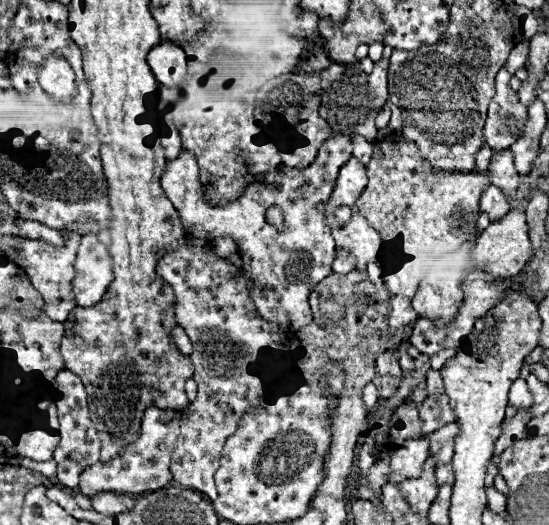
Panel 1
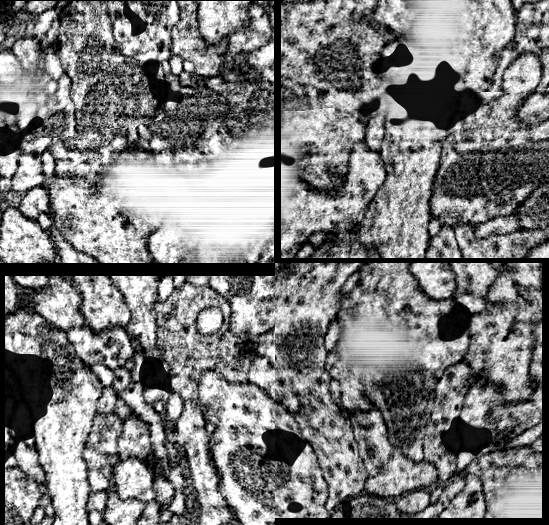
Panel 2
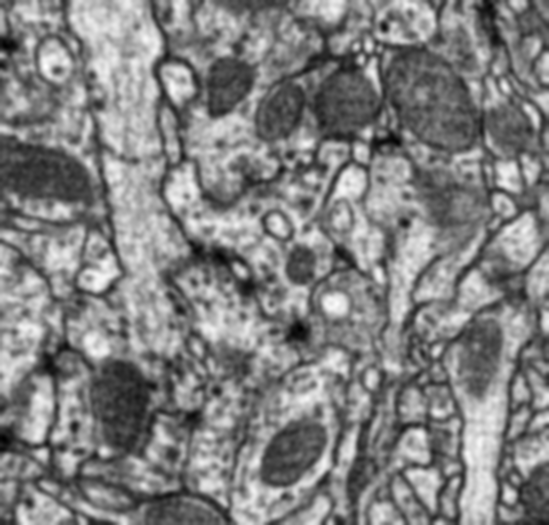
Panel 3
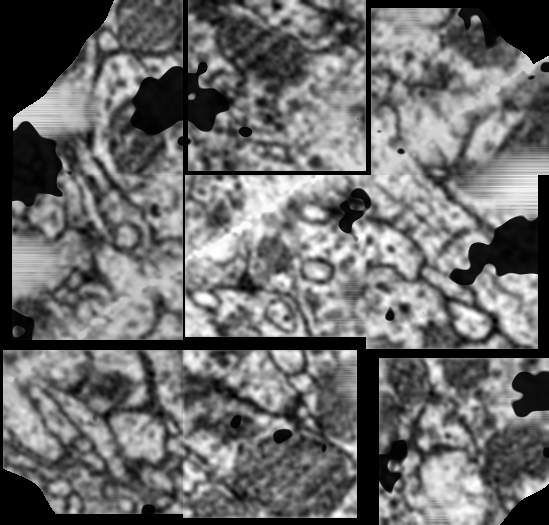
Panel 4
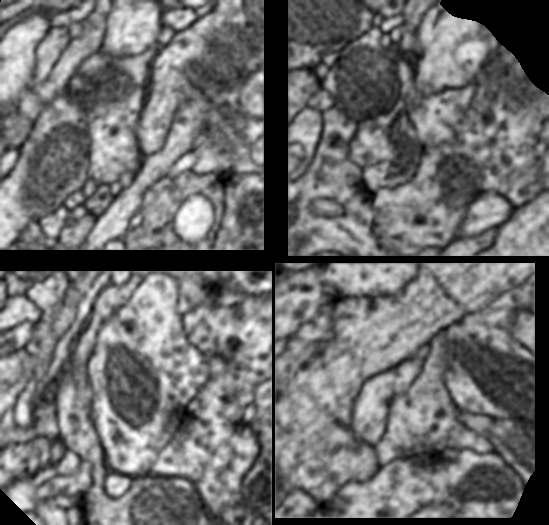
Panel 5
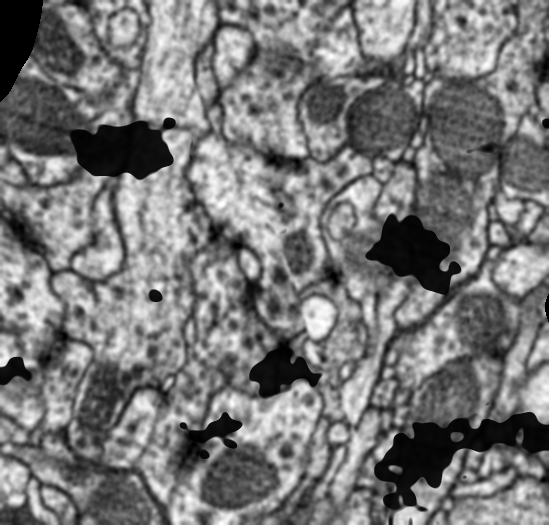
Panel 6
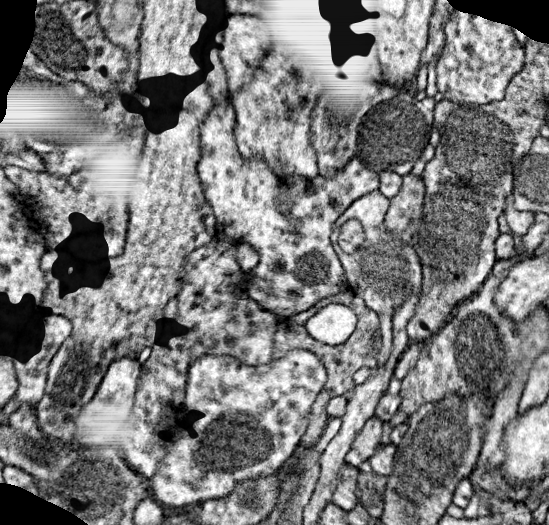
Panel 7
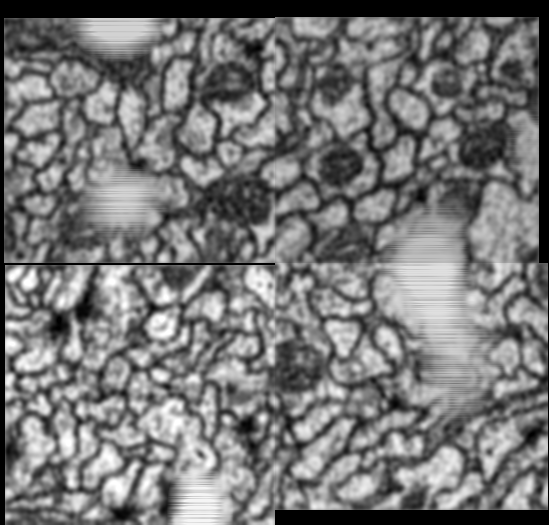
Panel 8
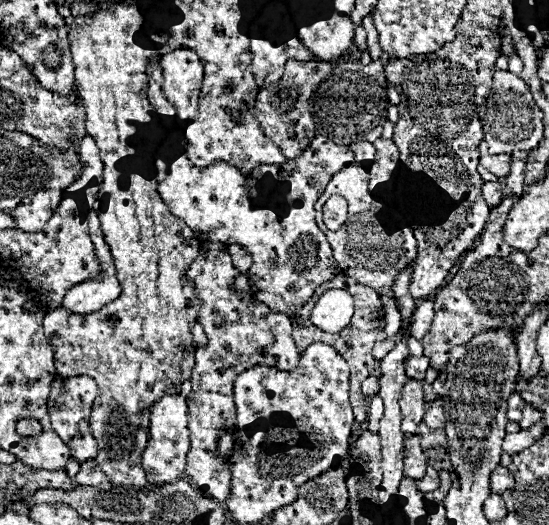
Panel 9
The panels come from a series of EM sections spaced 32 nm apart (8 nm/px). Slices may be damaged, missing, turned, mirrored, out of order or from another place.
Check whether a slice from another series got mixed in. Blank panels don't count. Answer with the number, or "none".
8

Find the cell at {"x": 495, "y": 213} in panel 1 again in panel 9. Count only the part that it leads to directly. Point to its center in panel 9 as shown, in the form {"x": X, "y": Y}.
{"x": 492, "y": 192}

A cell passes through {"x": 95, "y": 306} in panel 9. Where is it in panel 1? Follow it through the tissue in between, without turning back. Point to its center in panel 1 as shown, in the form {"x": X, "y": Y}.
{"x": 93, "y": 267}

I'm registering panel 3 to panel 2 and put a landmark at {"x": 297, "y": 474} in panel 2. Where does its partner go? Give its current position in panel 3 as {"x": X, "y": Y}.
{"x": 255, "y": 472}

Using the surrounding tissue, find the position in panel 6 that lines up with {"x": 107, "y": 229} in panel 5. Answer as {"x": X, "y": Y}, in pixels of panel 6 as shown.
{"x": 351, "y": 403}

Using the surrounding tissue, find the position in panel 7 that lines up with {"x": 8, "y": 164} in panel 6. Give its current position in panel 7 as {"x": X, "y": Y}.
{"x": 27, "y": 154}

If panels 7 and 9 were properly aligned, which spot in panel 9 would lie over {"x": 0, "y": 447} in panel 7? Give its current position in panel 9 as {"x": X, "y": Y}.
{"x": 80, "y": 508}

